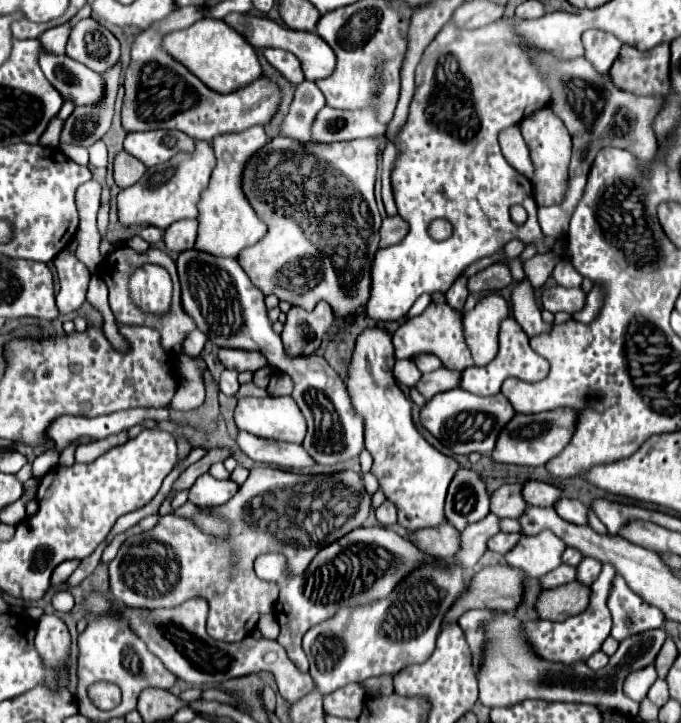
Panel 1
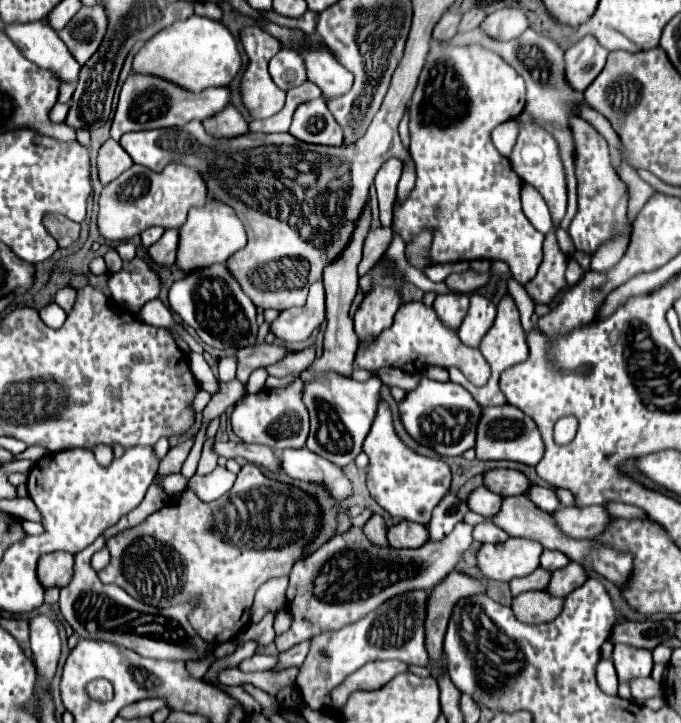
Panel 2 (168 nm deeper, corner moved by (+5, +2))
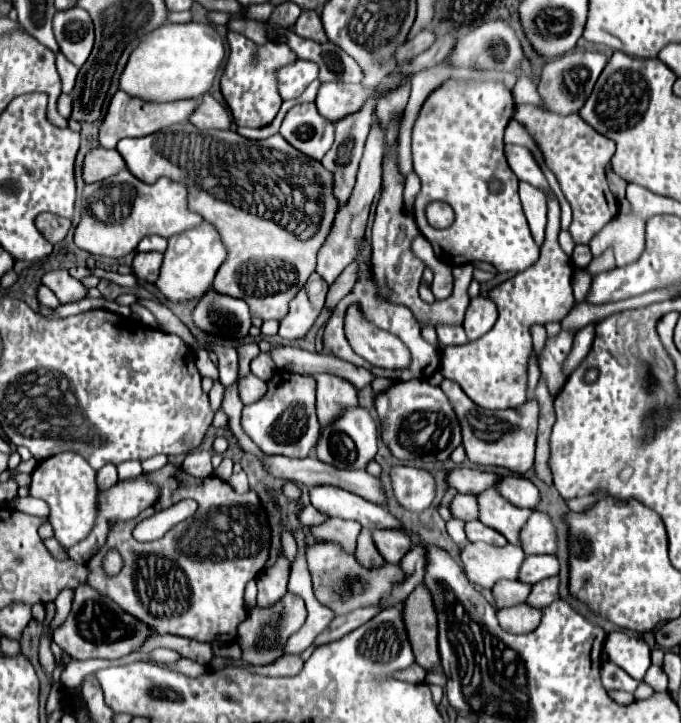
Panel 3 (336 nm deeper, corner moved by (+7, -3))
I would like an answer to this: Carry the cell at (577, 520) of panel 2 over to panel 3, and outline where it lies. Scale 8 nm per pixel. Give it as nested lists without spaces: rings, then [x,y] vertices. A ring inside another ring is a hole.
[[[533,513],[521,529],[521,549],[525,555],[555,553],[555,529],[545,513]]]

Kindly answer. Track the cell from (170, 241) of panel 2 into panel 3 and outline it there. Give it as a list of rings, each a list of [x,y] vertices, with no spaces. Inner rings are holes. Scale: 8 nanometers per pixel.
[[[137,253],[131,265],[131,271],[135,277],[147,281],[147,283],[155,283],[159,277],[159,267],[161,267],[163,255],[161,253]]]

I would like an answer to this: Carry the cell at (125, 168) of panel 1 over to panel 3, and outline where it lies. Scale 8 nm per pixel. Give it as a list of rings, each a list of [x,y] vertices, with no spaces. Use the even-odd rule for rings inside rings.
[[[95,147],[85,155],[83,161],[83,181],[85,183],[97,183],[103,181],[115,173],[119,173],[125,167],[123,157],[117,149],[103,149]]]

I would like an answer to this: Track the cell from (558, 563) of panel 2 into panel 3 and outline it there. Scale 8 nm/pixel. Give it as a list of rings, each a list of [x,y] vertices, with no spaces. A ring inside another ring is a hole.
[[[531,555],[523,561],[521,565],[521,573],[519,573],[519,581],[525,581],[529,585],[553,577],[559,573],[559,563],[553,555]]]

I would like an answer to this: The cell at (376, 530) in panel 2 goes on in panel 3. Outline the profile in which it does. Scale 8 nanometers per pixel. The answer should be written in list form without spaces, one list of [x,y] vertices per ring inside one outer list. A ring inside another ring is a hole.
[[[369,529],[361,531],[359,541],[357,541],[357,549],[355,549],[355,557],[365,567],[381,567],[381,565],[385,565],[385,559],[379,555],[379,551],[373,545]]]

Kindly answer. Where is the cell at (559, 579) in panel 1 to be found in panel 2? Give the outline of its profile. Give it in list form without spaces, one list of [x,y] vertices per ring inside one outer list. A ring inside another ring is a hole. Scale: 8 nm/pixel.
[[[537,568],[535,572],[531,572],[523,578],[511,580],[509,584],[511,584],[513,596],[519,596],[521,592],[529,592],[529,590],[545,590],[549,582],[551,582],[551,572],[545,568]]]

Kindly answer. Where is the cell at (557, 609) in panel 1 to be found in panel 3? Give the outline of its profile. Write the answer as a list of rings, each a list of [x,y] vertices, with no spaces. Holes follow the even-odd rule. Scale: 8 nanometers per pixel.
[[[521,603],[515,607],[499,609],[497,619],[501,629],[505,629],[507,633],[531,633],[541,621],[541,611]]]

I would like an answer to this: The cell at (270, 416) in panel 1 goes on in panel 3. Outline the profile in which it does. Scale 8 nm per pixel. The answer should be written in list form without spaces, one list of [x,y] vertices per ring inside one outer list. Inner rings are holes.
[[[277,369],[267,381],[267,393],[253,405],[243,407],[241,425],[245,433],[259,445],[265,455],[307,457],[319,437],[319,421],[315,415],[315,381],[309,375]]]

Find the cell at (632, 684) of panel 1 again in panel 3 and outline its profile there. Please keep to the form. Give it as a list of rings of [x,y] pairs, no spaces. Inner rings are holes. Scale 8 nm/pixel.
[[[623,631],[609,633],[605,637],[603,649],[609,655],[609,661],[619,665],[623,671],[627,671],[637,681],[641,681],[645,677],[645,673],[651,665],[649,645],[643,639],[631,637]]]

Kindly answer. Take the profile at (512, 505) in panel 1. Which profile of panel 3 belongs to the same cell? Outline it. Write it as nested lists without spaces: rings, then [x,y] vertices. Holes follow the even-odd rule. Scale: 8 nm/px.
[[[455,495],[449,509],[451,509],[451,515],[461,521],[473,521],[479,515],[477,499],[473,495]]]

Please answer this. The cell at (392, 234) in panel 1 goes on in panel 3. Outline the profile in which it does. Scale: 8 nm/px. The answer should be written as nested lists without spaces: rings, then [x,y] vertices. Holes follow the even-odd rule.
[[[351,263],[341,273],[341,277],[337,277],[337,281],[333,281],[333,285],[329,287],[329,293],[327,293],[327,299],[325,299],[327,301],[325,307],[327,309],[333,309],[353,289],[355,281],[357,281],[357,263]]]

